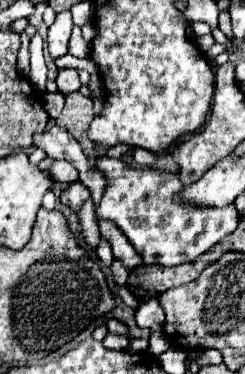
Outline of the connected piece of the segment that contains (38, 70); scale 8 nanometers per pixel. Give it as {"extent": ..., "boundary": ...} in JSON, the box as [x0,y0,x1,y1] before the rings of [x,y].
{"extent":[29,33,47,93],"boundary":[[[35,33],[31,37],[31,47],[29,47],[30,52],[30,71],[29,71],[29,81],[33,83],[33,87],[41,93],[45,93],[45,85],[47,85],[47,66],[44,60],[43,53],[43,39],[39,33]]]}

